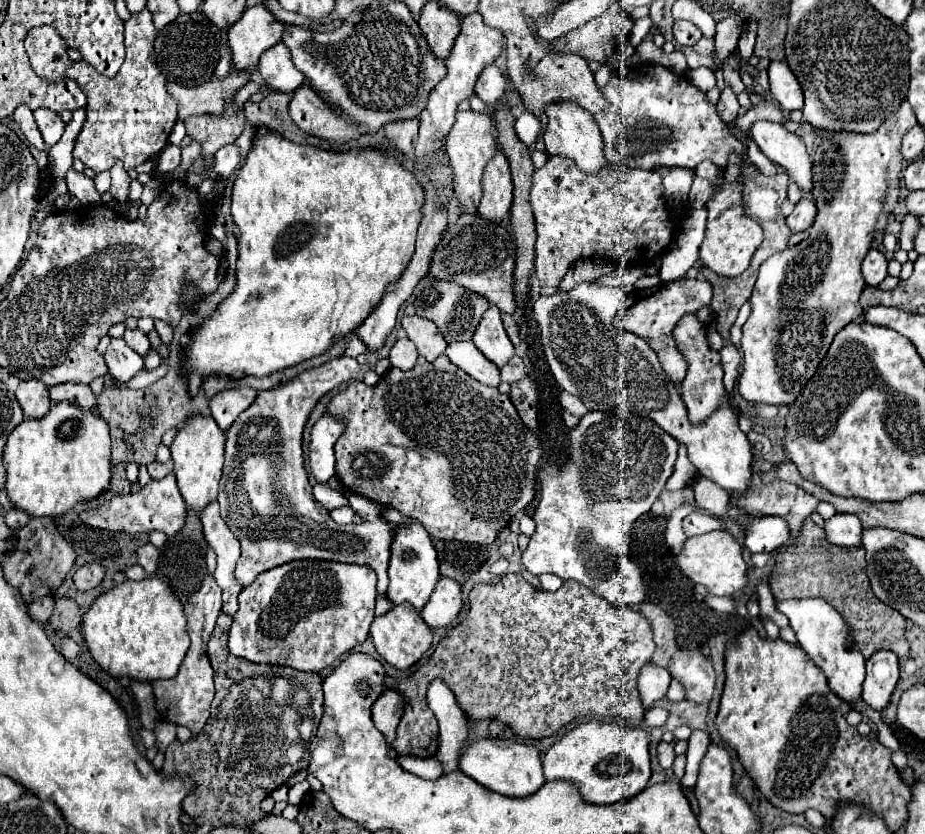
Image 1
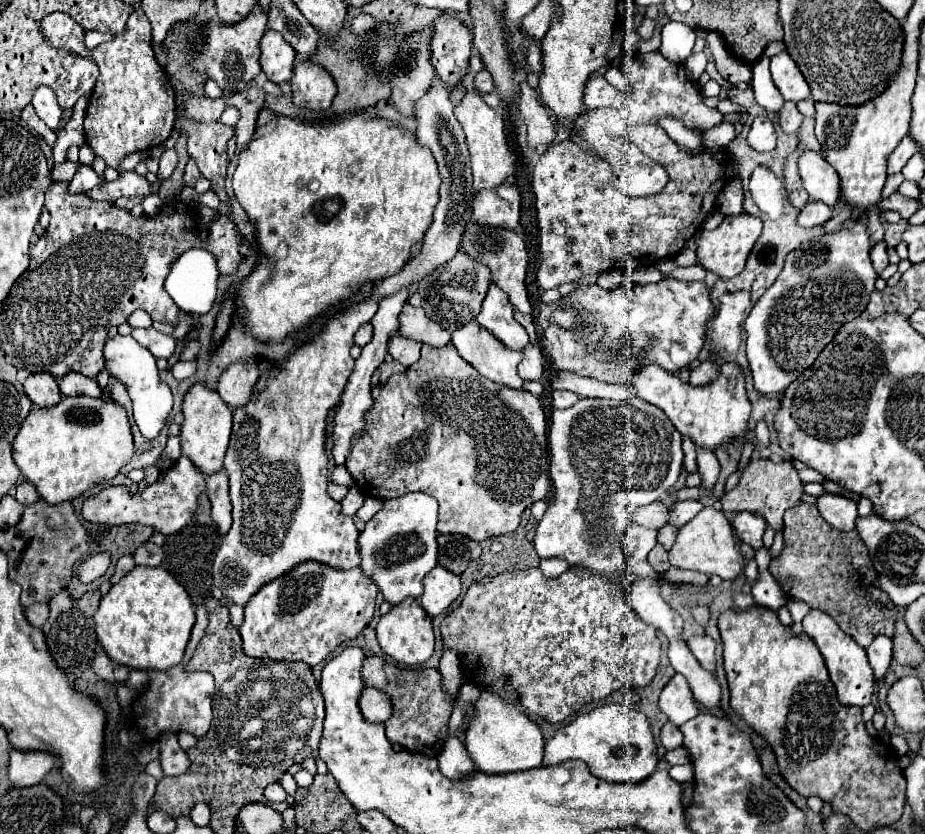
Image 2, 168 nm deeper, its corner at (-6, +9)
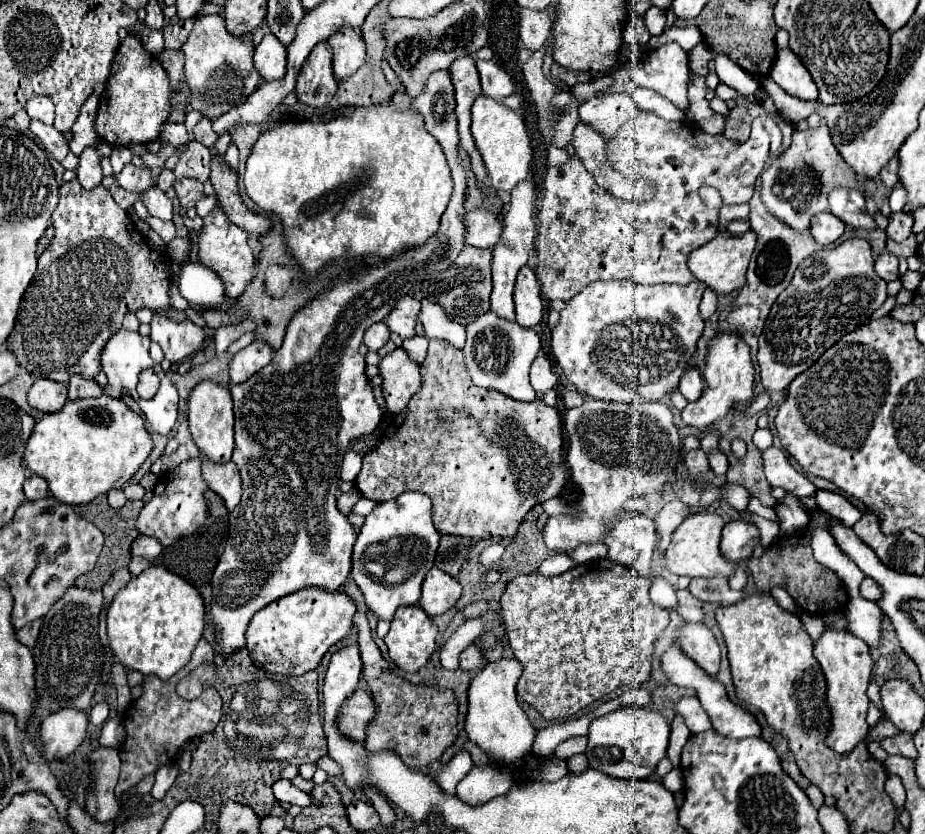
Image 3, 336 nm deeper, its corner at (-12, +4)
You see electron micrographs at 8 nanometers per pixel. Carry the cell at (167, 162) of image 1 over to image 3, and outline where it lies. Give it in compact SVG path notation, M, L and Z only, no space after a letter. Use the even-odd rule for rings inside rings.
M163 169L161 171L161 175L159 175L159 179L157 179L157 187L159 189L163 189L163 191L167 191L167 189L171 189L173 187L173 183L175 183L175 173L171 171L171 169Z

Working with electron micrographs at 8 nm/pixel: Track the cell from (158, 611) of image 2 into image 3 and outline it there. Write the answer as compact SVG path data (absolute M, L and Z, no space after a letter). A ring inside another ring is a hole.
M159 565L145 569L137 577L131 577L127 587L123 591L119 591L115 595L115 599L111 601L109 613L107 613L109 647L111 647L113 655L117 657L117 661L125 669L133 669L143 675L153 673L159 679L173 677L181 667L185 667L189 663L191 653L203 635L203 627L205 627L205 605L203 605L201 595L197 593L197 589Z

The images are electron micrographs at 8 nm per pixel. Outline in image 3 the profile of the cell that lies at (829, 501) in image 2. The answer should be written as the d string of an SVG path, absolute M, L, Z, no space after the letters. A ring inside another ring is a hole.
M817 491L815 499L817 499L817 507L819 509L823 509L831 517L839 519L847 527L853 527L855 521L859 521L859 517L861 517L861 511L851 501L847 501L847 497L839 495L839 493Z

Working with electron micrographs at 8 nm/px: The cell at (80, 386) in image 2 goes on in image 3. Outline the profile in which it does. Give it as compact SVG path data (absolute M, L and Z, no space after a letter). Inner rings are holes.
M79 375L71 377L69 381L69 399L85 399L85 397L99 397L103 395L103 389L95 381L87 381Z

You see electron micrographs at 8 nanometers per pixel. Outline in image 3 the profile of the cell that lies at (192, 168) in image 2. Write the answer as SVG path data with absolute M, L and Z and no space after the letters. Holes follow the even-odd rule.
M191 177L179 179L175 181L175 191L177 191L181 207L189 209L189 207L195 207L195 203L203 197L203 183Z

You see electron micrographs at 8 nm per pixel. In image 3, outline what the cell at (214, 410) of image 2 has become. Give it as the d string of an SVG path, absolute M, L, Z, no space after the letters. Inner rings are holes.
M201 381L189 395L187 419L189 419L191 437L199 447L199 451L213 463L227 463L233 453L233 423L235 423L229 389L213 381Z

